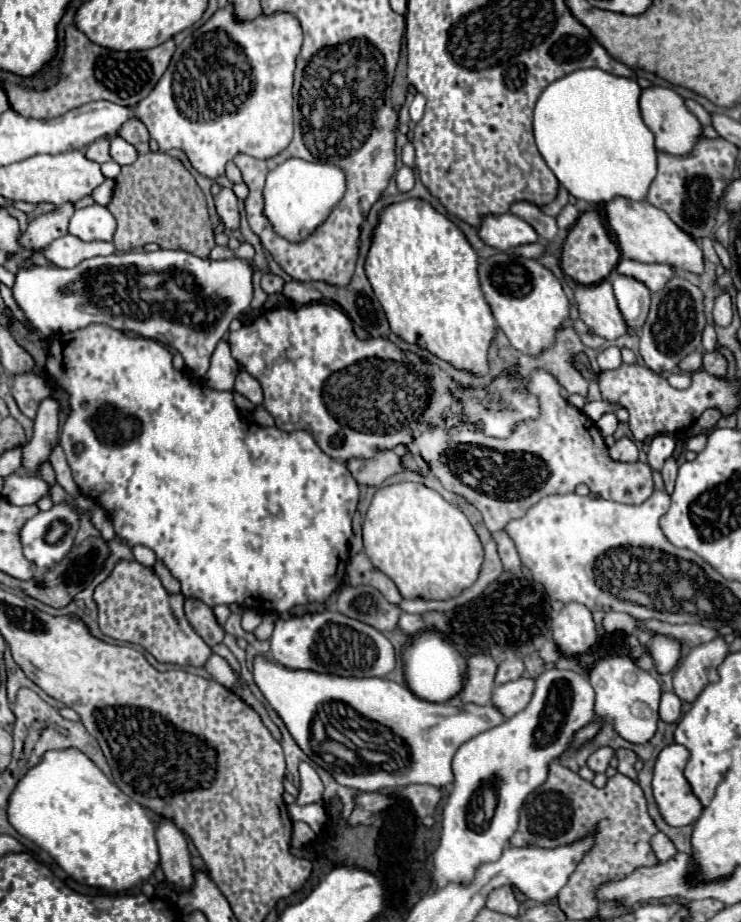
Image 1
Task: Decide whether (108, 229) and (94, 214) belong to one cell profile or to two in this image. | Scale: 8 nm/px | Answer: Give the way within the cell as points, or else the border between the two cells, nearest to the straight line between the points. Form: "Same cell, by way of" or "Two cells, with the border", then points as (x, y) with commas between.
Same cell, by way of (105, 216)

